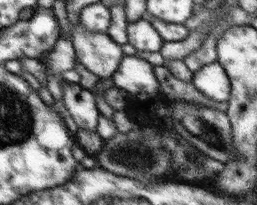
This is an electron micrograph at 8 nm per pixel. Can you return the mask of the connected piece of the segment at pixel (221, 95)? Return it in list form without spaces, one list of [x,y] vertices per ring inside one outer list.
[[[217,61],[202,66],[192,76],[192,82],[205,97],[215,102],[227,103],[229,101],[230,78]]]

